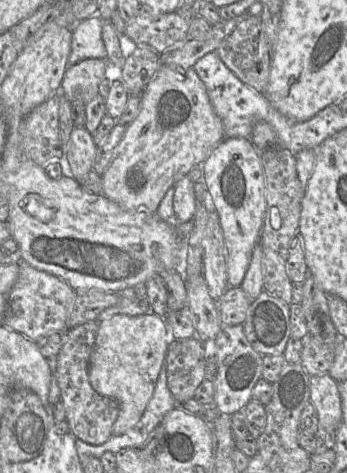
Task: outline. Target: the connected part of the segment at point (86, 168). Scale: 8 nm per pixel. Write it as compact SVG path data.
M74 127L66 145L65 158L76 180L82 180L92 170L96 150L92 134L85 127Z

